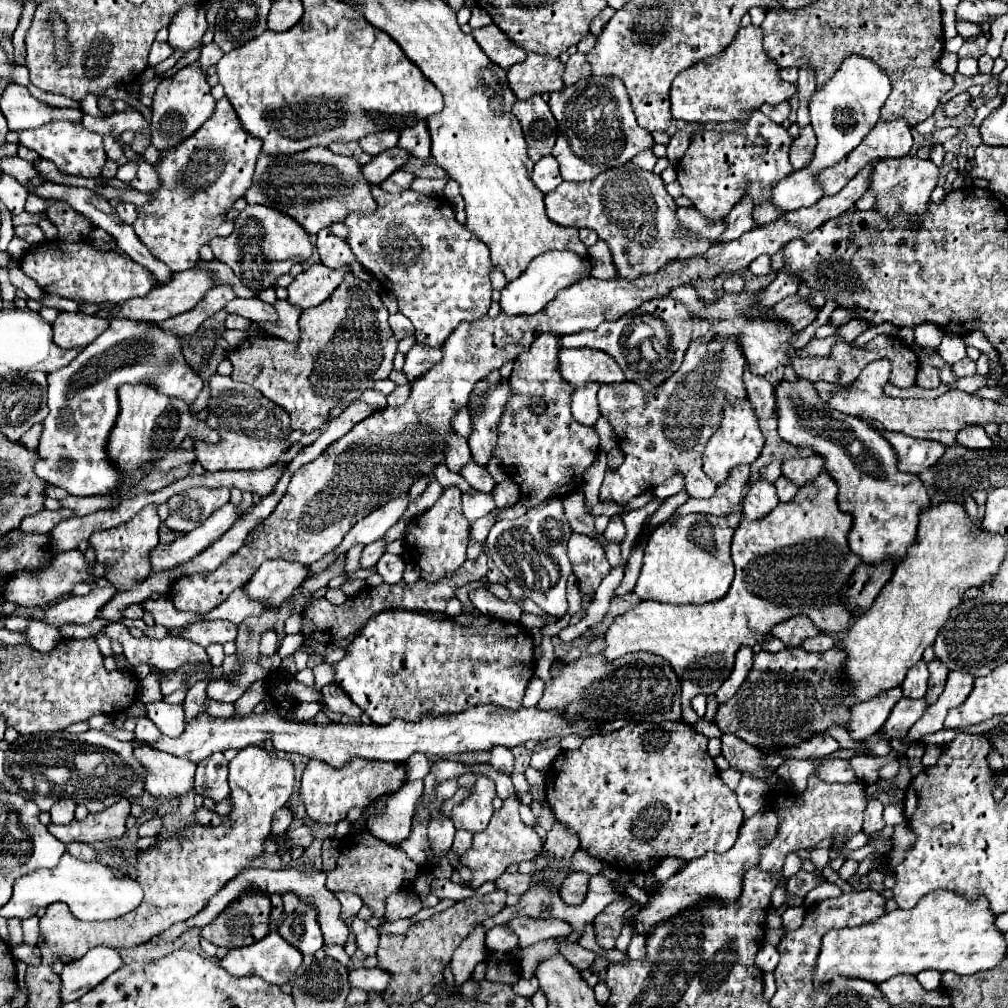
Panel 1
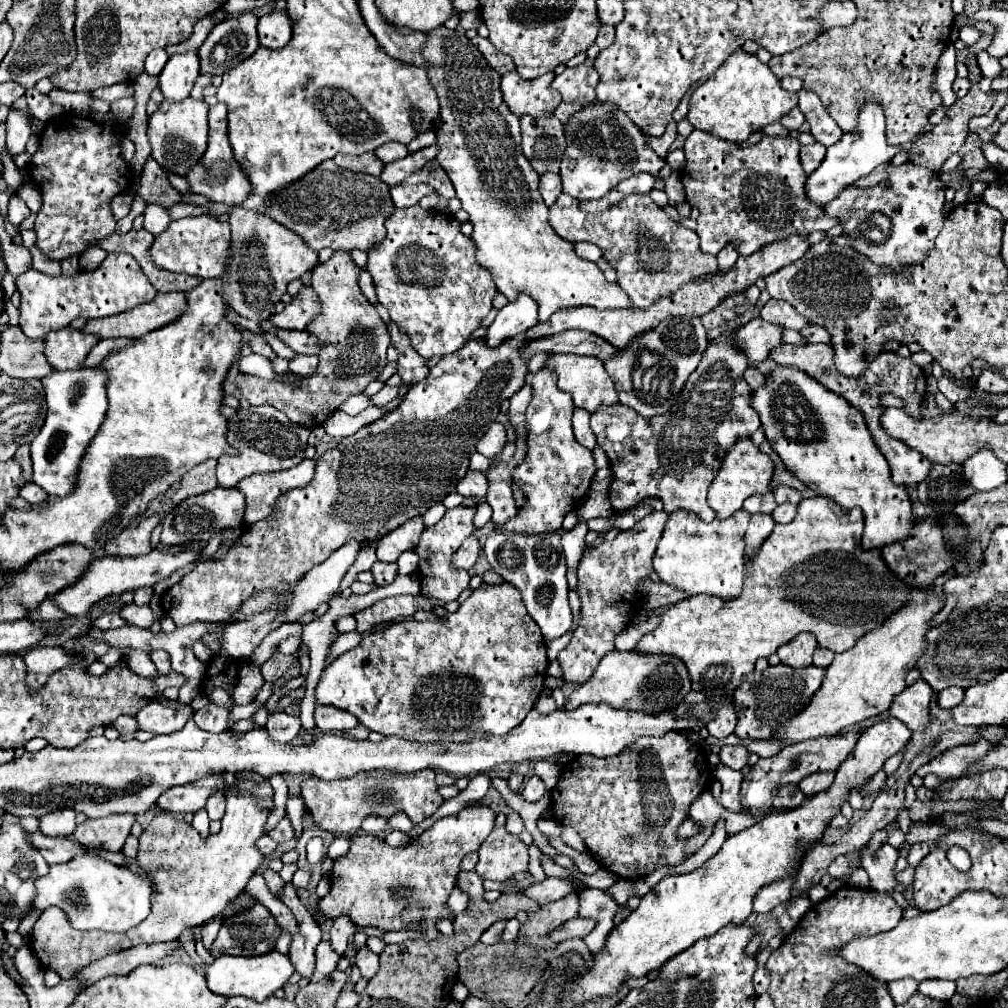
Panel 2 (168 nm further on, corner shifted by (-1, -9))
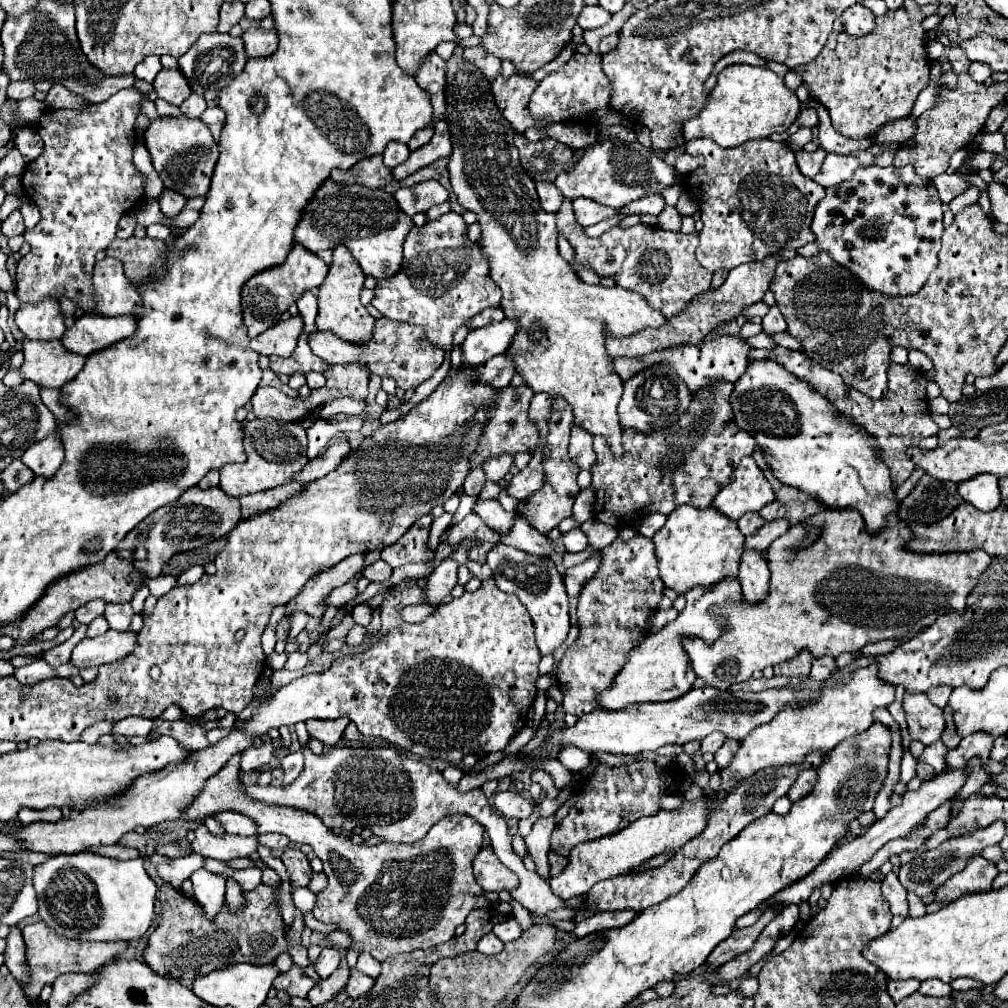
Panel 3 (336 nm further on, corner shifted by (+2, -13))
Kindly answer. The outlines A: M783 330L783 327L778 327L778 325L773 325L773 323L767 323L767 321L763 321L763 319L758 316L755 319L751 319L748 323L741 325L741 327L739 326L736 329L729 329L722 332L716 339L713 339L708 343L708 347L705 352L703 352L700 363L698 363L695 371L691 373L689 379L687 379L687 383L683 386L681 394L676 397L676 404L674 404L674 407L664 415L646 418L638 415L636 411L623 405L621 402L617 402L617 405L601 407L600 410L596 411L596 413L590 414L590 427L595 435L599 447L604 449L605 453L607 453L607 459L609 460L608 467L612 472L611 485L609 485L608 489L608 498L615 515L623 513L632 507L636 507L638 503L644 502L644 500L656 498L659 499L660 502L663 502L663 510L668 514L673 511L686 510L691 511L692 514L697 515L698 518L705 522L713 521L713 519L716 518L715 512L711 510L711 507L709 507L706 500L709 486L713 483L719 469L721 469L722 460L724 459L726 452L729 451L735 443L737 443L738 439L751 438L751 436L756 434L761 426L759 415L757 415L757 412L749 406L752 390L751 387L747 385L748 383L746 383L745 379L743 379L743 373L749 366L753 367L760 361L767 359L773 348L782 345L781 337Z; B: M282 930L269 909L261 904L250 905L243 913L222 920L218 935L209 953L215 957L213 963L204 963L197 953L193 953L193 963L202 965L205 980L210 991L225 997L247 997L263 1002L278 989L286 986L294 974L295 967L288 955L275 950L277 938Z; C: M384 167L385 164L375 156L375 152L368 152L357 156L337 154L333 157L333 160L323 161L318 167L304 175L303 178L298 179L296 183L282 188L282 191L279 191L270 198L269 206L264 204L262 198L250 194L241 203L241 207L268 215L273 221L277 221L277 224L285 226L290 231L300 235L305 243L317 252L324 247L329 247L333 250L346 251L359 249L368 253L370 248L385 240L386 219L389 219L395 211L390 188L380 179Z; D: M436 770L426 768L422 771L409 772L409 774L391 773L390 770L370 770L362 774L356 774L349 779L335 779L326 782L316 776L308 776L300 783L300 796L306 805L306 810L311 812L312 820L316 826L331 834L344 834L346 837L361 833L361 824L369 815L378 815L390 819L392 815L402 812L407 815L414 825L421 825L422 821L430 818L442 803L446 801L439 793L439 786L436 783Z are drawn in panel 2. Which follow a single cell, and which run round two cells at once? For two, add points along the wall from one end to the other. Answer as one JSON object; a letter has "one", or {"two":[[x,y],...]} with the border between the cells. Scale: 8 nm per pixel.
{"A":{"two":[[733,329],[731,341],[744,355],[749,365]]},"B":{"two":[[274,950],[255,956],[221,954],[215,958]]},"C":{"two":[[332,161],[341,168],[365,172],[379,178]]},"D":"one"}

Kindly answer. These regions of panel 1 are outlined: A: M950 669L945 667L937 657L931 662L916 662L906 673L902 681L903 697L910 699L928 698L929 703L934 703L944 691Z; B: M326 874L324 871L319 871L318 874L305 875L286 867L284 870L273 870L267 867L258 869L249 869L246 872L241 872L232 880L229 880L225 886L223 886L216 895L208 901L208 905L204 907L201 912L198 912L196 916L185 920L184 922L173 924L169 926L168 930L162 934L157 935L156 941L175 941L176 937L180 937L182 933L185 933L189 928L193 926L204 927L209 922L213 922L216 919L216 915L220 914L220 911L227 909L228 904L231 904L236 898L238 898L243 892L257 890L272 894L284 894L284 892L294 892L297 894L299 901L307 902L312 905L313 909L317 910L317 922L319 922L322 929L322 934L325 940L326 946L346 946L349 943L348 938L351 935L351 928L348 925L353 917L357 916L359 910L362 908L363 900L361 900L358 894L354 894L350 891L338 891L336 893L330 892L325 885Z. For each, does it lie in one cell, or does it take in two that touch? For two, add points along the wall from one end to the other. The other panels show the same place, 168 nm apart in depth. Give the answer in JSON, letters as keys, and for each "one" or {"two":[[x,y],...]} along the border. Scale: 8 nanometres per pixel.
{"A":{"two":[[927,664],[928,679],[925,696]]},"B":{"two":[[335,893],[334,895],[340,904],[340,916],[347,922]]}}

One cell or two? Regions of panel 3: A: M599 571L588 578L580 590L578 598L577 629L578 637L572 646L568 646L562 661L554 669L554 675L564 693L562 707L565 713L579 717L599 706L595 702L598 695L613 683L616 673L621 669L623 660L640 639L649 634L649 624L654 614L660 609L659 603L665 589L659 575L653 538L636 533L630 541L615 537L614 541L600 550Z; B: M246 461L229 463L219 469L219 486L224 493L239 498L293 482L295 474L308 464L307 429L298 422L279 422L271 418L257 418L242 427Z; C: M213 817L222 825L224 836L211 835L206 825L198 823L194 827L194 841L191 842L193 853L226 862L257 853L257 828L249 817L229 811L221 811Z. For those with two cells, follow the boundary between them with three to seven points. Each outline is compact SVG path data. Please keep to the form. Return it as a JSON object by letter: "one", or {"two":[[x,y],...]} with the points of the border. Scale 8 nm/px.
{"A":"one","B":"one","C":{"two":[[225,834],[233,833],[256,836]]}}

